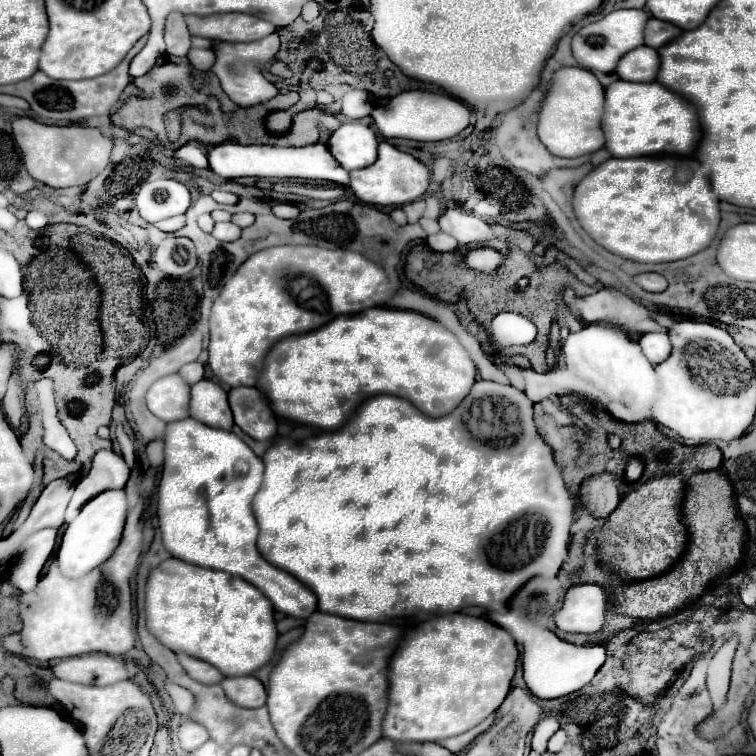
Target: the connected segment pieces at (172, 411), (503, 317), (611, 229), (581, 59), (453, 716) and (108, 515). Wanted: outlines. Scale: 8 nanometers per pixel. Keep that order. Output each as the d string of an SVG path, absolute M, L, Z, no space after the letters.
M178 374L156 380L146 392L148 410L164 422L184 420L188 416L188 402L190 384L186 384Z
M502 312L498 314L498 344L496 350L506 350L510 346L522 346L530 344L536 338L536 326L512 312Z
M642 156L622 160L608 158L580 180L580 184L574 190L572 208L580 226L596 244L620 258L650 264L684 260L708 248L720 224L718 198L712 190L710 180L706 178L706 172L702 178L702 166L694 158L676 156Z
M616 10L616 12L606 14L598 22L586 24L572 38L574 58L578 60L580 66L584 66L588 70L612 74L616 64L618 64L618 60L626 52L630 52L630 50L634 50L634 48L644 44L644 24L646 24L646 20L648 20L648 12L646 10Z
M444 614L408 630L388 664L388 708L382 736L392 742L436 742L486 720L504 702L516 672L514 638L486 618Z
M108 490L92 498L84 504L80 514L66 526L60 546L58 546L58 566L64 576L80 578L88 574L92 568L100 566L118 546L126 520L126 492L124 490Z

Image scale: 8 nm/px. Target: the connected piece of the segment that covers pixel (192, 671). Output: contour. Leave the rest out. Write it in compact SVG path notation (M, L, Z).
M176 654L176 656L190 678L194 678L202 684L220 684L224 680L222 672L218 672L218 668L214 668L212 664L198 660L198 658L192 658L192 656L182 656L182 654Z

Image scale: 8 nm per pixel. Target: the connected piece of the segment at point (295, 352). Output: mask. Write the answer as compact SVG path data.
M378 306L354 316L336 316L330 324L318 328L318 332L278 340L278 344L270 348L270 356L264 358L262 376L258 378L256 388L266 396L266 402L278 416L290 416L292 420L322 430L338 430L362 402L362 396L400 396L410 400L422 414L440 418L450 414L468 396L474 382L476 366L450 330L420 312Z

